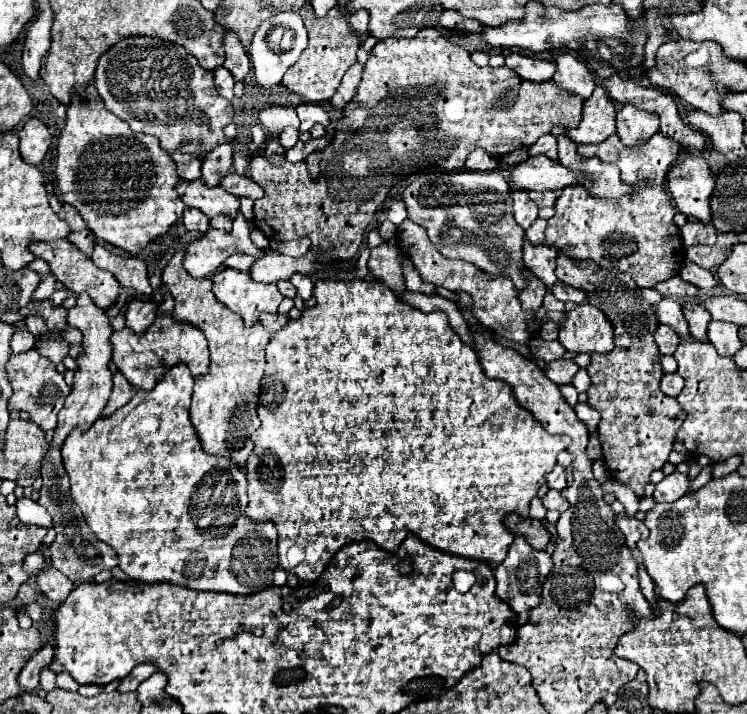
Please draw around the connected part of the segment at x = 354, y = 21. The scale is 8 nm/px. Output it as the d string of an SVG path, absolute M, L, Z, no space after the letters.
M359 9L359 11L355 11L355 13L349 15L349 25L351 25L351 29L357 35L365 35L367 33L367 23L369 23L369 15L363 9Z

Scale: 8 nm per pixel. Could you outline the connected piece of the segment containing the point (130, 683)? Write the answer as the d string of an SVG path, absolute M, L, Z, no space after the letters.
M141 663L141 665L137 665L125 679L121 679L121 683L119 683L119 691L135 691L137 689L137 685L141 683L141 681L145 681L149 675L153 675L157 671L157 665L153 665L153 663Z

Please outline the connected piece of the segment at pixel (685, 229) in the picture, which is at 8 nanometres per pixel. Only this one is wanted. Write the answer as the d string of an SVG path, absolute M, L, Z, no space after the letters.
M687 221L687 223L681 227L681 239L683 239L683 245L685 245L685 247L695 245L695 243L713 245L713 243L715 243L715 237L717 237L717 231L715 231L711 225L705 225L705 223Z

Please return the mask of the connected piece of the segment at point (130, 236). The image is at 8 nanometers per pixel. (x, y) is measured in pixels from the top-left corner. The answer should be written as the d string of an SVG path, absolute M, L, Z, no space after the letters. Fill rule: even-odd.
M89 83L85 87L85 97L73 93L73 99L69 103L69 109L67 109L67 119L65 119L65 127L63 127L63 133L59 137L59 143L57 143L57 167L55 167L55 175L57 175L57 185L59 185L59 191L61 191L61 197L65 203L73 205L79 215L85 219L87 227L103 241L111 243L111 245L117 245L121 249L125 249L127 253L131 255L137 255L151 239L163 235L169 231L169 227L183 215L183 201L179 199L179 195L175 193L175 183L179 181L179 175L175 175L175 163L173 159L169 157L167 151L163 151L159 147L159 139L155 139L153 135L145 135L145 133L133 133L131 127L127 127L127 123L123 123L123 119L119 119L117 115L111 115L111 111L107 111L107 107L103 107L103 101L99 99L99 93L95 91L95 85Z

